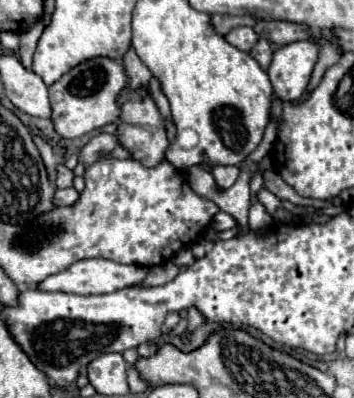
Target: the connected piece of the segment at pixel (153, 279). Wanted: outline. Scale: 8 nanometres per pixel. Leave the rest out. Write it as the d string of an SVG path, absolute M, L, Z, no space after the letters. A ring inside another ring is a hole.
M167 262L167 264L151 268L149 274L147 274L147 280L143 280L143 284L147 284L147 286L161 286L161 284L171 282L177 274L179 274L179 268L173 262Z

